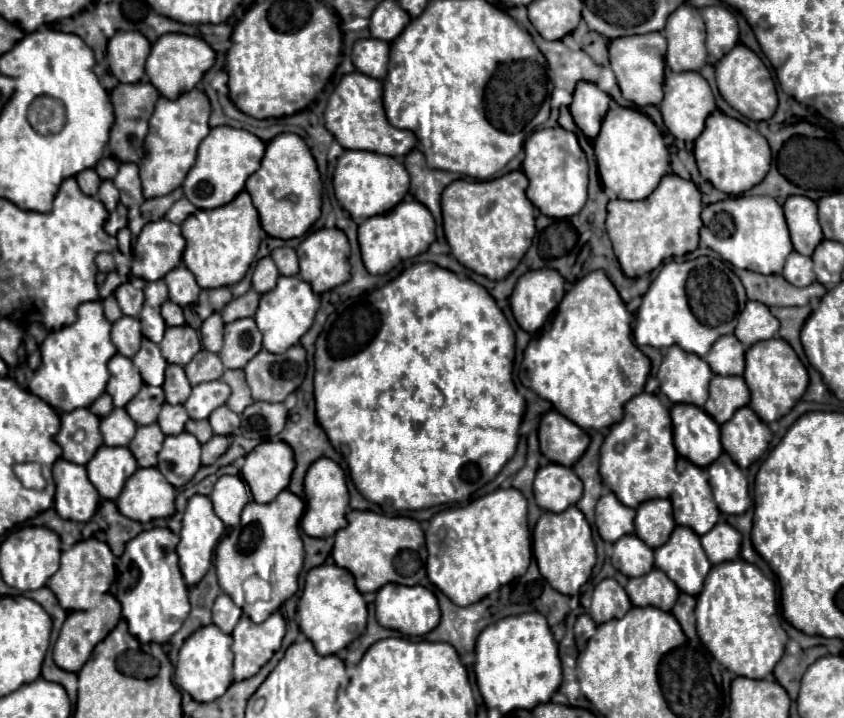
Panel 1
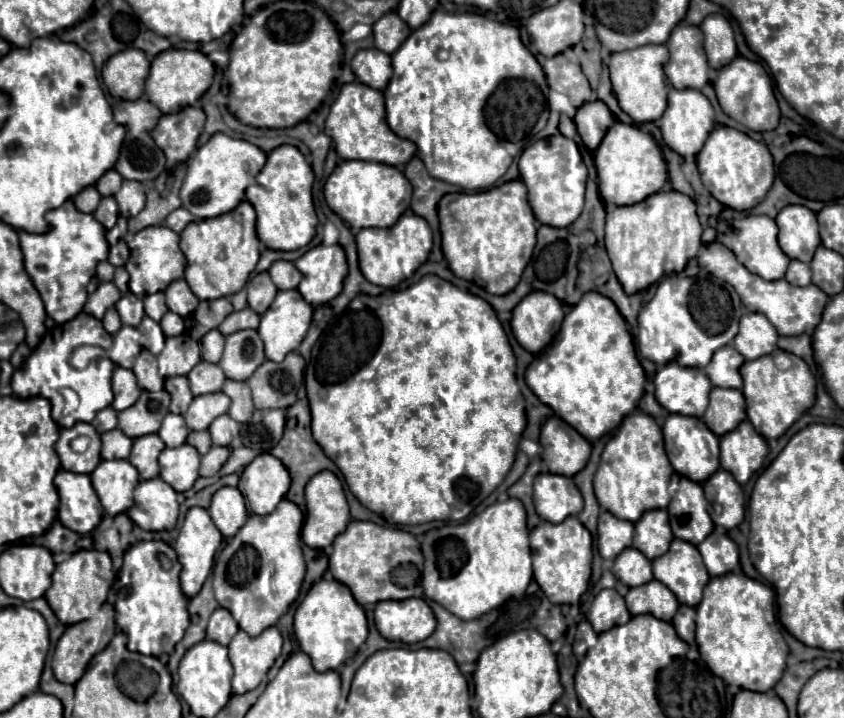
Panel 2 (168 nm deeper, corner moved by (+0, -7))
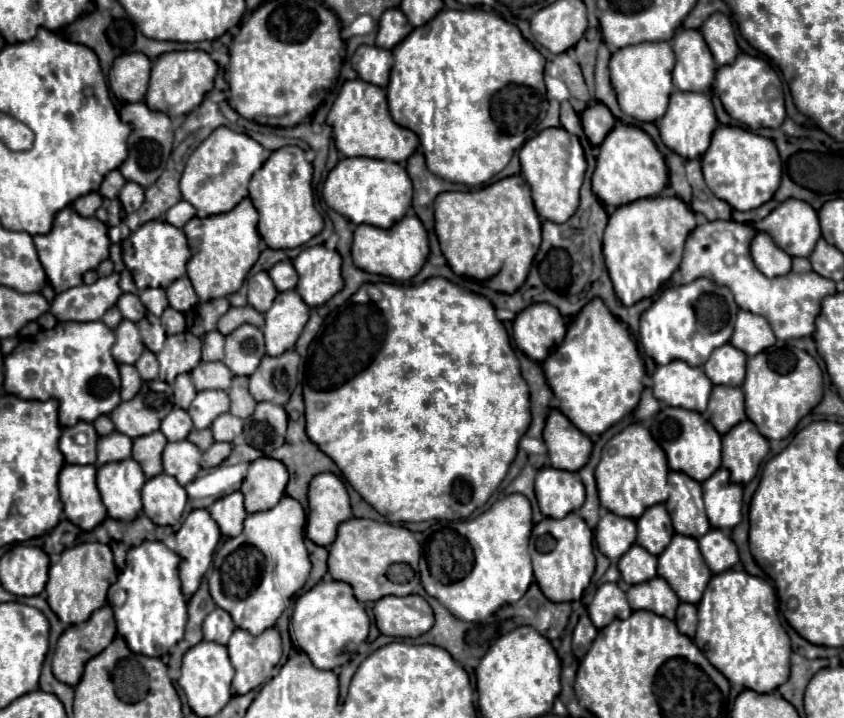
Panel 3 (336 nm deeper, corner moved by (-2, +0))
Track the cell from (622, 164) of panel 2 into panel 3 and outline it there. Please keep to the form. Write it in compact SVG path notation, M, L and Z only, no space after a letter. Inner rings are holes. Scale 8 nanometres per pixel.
M616 124L604 142L596 158L596 170L592 176L592 190L606 206L622 206L640 198L656 196L668 182L668 170L654 140L636 126Z

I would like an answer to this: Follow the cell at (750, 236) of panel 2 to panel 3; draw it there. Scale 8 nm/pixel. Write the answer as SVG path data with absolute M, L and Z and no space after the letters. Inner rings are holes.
M756 230L754 238L750 242L750 252L752 252L752 260L754 260L756 268L764 276L774 278L774 276L782 276L782 274L790 272L792 258L776 246L776 242L772 240L772 236L768 232Z

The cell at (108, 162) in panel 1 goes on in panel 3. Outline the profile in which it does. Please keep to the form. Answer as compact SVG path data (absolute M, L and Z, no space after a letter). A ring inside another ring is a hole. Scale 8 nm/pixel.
M112 170L110 174L106 174L106 178L104 178L104 182L102 182L102 186L100 186L100 194L104 196L104 198L116 198L118 196L118 192L120 192L120 188L124 186L124 176L118 172L118 170Z

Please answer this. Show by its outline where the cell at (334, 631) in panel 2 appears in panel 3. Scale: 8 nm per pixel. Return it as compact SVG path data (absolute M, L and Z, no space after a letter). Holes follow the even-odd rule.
M320 580L312 590L304 592L294 602L294 614L290 624L296 646L310 656L312 664L322 670L334 670L346 664L360 646L360 642L368 638L370 618L364 606L358 604L352 588L346 582Z

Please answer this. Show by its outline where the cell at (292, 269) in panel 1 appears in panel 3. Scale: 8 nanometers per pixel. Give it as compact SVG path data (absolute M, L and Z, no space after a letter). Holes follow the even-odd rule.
M282 260L282 262L274 264L274 266L268 270L268 274L270 274L270 278L274 280L278 292L292 290L292 288L296 288L296 284L298 284L298 274L296 274L296 270L294 270L294 266L292 266L290 260Z

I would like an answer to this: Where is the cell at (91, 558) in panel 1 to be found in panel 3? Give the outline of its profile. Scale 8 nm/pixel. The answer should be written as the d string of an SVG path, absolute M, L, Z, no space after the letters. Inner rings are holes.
M100 542L78 544L60 554L60 560L50 566L50 578L46 584L46 598L50 608L64 624L80 624L90 614L106 604L106 592L116 582L118 569L112 560L112 550Z

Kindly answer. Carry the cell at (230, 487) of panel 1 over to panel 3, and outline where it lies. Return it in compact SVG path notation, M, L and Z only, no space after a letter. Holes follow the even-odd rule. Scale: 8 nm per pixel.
M232 492L210 506L212 518L218 522L224 536L236 536L242 530L246 510L244 510L244 496L242 492Z

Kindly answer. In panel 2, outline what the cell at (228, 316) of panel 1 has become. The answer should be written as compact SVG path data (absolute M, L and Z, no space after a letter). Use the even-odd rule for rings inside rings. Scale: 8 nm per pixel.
M242 309L242 311L234 311L230 313L218 327L218 331L226 337L230 333L242 331L242 329L258 329L260 325L260 315L254 313L252 309Z

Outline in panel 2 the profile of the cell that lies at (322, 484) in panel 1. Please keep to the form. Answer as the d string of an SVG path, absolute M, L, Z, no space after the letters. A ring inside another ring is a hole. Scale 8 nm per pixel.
M330 471L316 473L305 487L306 514L301 531L301 538L312 549L326 549L332 545L334 537L342 533L350 521L350 511L342 483ZM312 511L312 513L310 513Z

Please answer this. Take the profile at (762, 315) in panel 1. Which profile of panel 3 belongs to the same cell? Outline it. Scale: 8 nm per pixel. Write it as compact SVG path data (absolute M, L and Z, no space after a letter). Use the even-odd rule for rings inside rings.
M740 310L730 342L738 350L744 350L746 356L754 356L760 350L772 346L776 342L776 336L764 316L748 310Z

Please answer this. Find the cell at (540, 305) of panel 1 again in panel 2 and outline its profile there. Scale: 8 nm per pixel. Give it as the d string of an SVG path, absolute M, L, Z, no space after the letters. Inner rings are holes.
M532 291L514 309L512 333L522 349L540 353L552 343L564 317L562 303L548 293Z

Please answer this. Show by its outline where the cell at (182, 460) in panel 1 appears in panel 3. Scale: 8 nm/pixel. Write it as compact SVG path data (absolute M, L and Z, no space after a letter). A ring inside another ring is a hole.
M190 440L168 442L162 452L164 472L174 476L176 482L180 482L180 486L186 486L196 478L200 470L200 458L202 452Z

